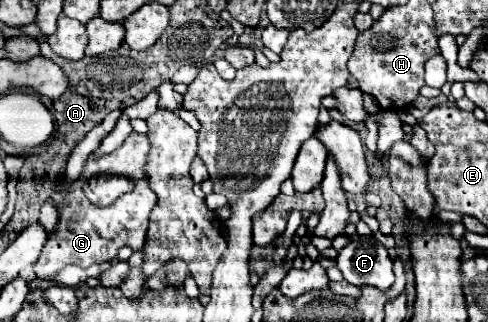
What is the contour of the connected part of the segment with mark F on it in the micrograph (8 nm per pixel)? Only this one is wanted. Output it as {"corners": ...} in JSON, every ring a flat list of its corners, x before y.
{"corners":[[357,240,347,244,343,250,339,250,335,258,335,266,343,272,343,278,355,286,375,286,379,290,387,290,395,282,393,274,393,262,387,254,387,250,381,244,375,244,373,240]]}

